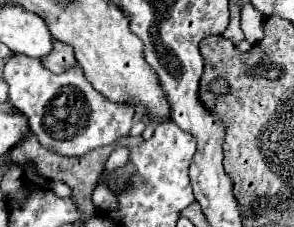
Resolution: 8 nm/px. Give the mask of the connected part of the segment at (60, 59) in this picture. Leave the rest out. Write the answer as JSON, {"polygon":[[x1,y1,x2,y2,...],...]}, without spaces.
{"polygon":[[55,42,53,52,51,52,49,56,41,58,41,62,43,62,45,68,49,68,49,70,55,72,55,74,59,74,59,72,63,72,63,70,69,70,69,68,77,66,71,46,67,46,67,44,63,44,63,42]]}

